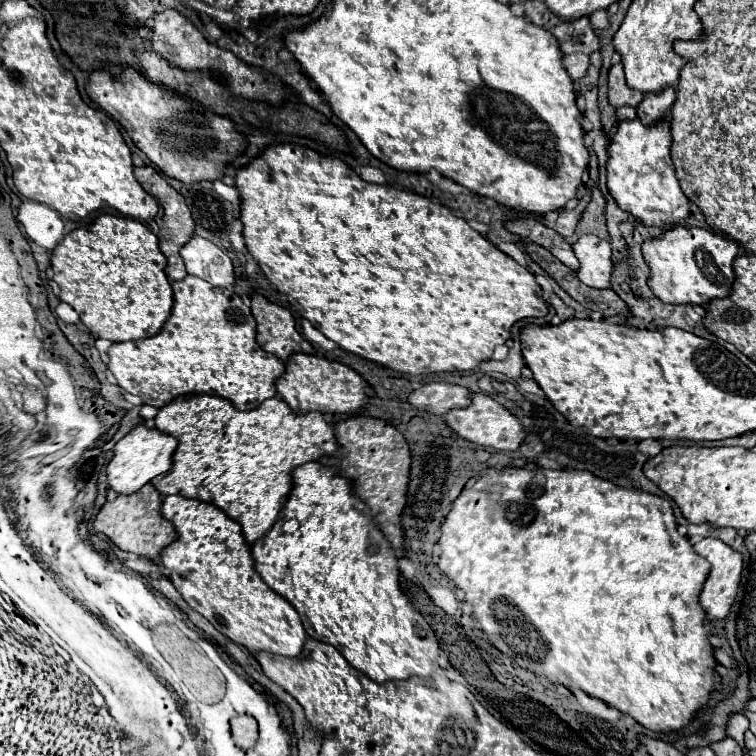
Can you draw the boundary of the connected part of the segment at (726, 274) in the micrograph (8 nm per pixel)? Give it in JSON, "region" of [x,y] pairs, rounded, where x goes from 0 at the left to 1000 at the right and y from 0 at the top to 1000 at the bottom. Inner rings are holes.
{"region":[[[893,299],[864,317],[853,317],[848,331],[861,357],[856,376],[874,399],[935,405],[938,397],[959,394],[967,386],[970,344],[978,336],[978,325],[967,315],[922,299]]]}

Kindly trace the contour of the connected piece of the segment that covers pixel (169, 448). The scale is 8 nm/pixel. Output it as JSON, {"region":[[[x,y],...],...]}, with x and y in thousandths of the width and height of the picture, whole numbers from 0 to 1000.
{"region":[[[184,561],[176,566],[165,579],[160,579],[152,587],[152,603],[142,614],[142,635],[144,646],[155,653],[179,653],[184,646],[189,646],[194,638],[200,638],[205,630],[218,627],[226,622],[226,603],[234,593],[234,582],[224,574],[216,574],[210,569],[200,569],[192,561]]]}

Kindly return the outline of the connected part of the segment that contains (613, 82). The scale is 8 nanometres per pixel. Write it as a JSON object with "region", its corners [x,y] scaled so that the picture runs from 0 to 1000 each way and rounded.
{"region":[[[816,82],[806,93],[806,138],[819,143],[819,140],[843,140],[851,132],[851,122],[837,119],[827,108],[824,98],[824,85]]]}

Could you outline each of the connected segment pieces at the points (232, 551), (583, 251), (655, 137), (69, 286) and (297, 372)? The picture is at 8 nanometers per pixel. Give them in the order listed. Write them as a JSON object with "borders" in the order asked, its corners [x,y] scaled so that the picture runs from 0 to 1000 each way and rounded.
{"borders":[[[[221,656],[213,677],[231,696],[237,709],[234,717],[216,728],[213,746],[224,754],[224,767],[242,794],[292,839],[332,862],[351,860],[380,870],[396,868],[406,844],[398,817],[393,807],[340,759],[332,722],[321,714],[319,696],[290,677],[290,672],[242,656]]],[[[774,310],[763,317],[763,323],[758,323],[758,331],[769,347],[769,357],[763,360],[766,370],[790,384],[808,381],[808,323],[790,312]]],[[[845,156],[819,161],[806,190],[803,249],[819,275],[835,280],[853,299],[885,302],[911,288],[911,262],[898,249],[888,214],[888,177],[882,159],[872,159],[861,167],[848,164]]],[[[131,283],[120,296],[91,307],[67,333],[70,370],[81,381],[78,397],[104,413],[107,426],[123,444],[147,452],[197,447],[216,434],[229,407],[229,386],[218,365],[218,352],[221,344],[210,331],[208,312],[184,291],[152,283]]],[[[390,466],[377,479],[377,492],[364,503],[364,513],[369,524],[385,537],[388,545],[435,545],[435,548],[470,548],[480,529],[485,526],[483,511],[485,505],[456,481],[446,479],[446,489],[440,487],[440,479],[425,471]]]]}

